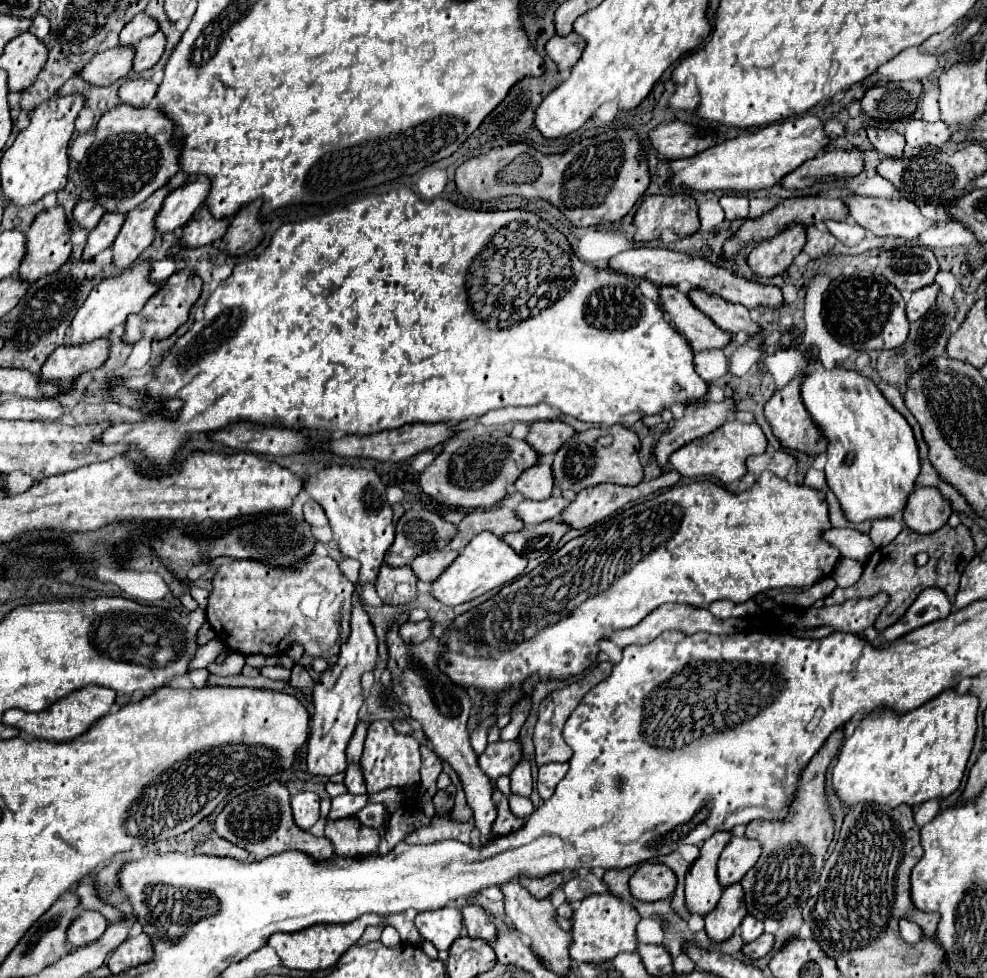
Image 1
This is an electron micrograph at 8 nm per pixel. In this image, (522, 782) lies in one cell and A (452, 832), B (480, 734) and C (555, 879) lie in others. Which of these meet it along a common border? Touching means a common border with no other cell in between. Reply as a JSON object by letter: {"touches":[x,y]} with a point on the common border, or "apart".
{"A":"apart","B":"apart","C":"apart"}

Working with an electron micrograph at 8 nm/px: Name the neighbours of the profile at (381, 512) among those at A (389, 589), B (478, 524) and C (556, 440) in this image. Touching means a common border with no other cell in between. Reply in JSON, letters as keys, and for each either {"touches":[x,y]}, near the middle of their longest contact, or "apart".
{"A":{"touches":[378,572]},"B":"apart","C":"apart"}

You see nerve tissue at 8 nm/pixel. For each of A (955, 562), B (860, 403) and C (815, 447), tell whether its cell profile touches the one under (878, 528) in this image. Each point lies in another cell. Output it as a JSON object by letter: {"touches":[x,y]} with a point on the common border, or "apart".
{"A":{"touches":[893,539]},"B":{"touches":[885,516]},"C":"apart"}

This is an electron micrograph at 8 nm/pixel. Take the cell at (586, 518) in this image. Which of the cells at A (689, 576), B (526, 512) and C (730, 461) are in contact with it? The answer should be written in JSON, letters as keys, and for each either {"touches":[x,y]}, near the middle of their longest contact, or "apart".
{"A":{"touches":[650,496]},"B":{"touches":[562,510]},"C":{"touches":[676,471]}}

